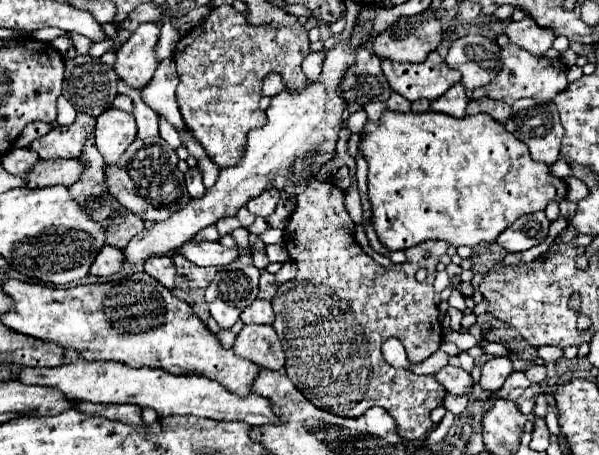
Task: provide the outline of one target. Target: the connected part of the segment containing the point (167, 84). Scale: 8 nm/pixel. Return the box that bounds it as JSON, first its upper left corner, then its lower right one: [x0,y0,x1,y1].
[140,58,188,132]

